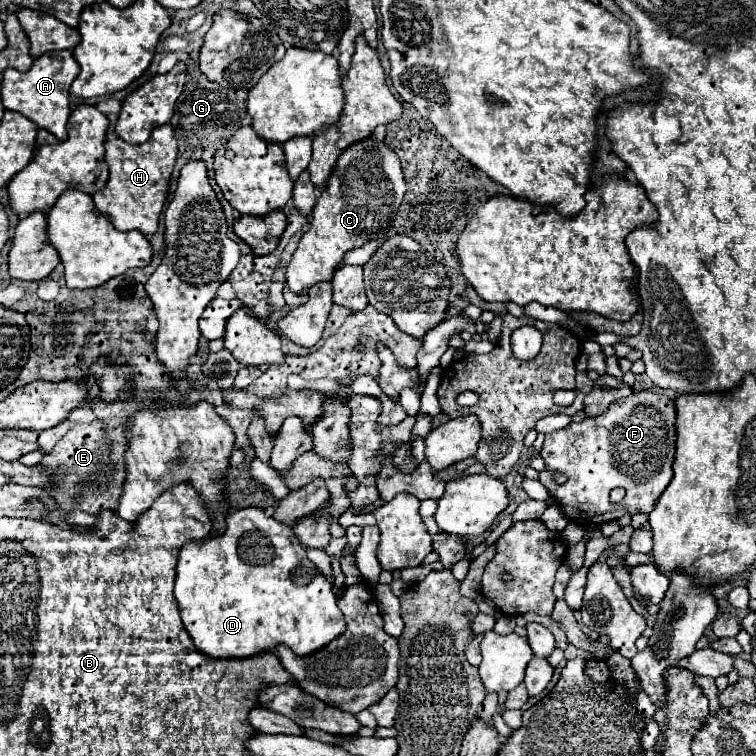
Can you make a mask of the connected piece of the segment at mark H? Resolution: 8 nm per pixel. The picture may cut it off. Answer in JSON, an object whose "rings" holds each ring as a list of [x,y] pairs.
{"rings":[[[170,124],[158,126],[150,140],[138,146],[126,144],[120,138],[106,140],[106,162],[110,166],[110,178],[104,190],[92,194],[96,208],[114,224],[116,230],[138,230],[152,236],[158,230],[158,218],[166,204],[168,182],[178,158],[178,144],[174,128]]]}

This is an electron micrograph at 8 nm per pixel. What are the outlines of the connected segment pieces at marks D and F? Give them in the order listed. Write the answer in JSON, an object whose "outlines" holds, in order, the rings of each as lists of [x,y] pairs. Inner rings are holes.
{"outlines":[[[[244,508],[238,510],[234,514],[226,516],[226,532],[224,534],[216,534],[214,538],[206,538],[206,542],[190,542],[180,550],[180,558],[178,558],[178,568],[176,568],[176,586],[174,586],[174,596],[178,600],[180,606],[180,614],[182,614],[182,622],[184,628],[188,630],[194,648],[198,652],[202,652],[208,658],[250,658],[250,656],[258,656],[264,652],[272,652],[276,650],[276,646],[284,644],[288,646],[296,656],[310,656],[314,652],[318,652],[320,648],[328,646],[332,640],[336,640],[338,636],[344,634],[346,630],[346,622],[344,616],[340,612],[340,608],[336,606],[336,596],[332,592],[332,584],[316,570],[316,566],[306,558],[306,548],[298,542],[298,538],[294,536],[292,528],[286,524],[276,522],[274,518],[268,518],[264,510],[256,510],[256,508]]],[[[634,392],[628,398],[616,400],[610,404],[610,408],[596,416],[596,418],[586,418],[582,422],[570,422],[566,428],[560,428],[556,432],[550,432],[544,438],[544,446],[540,450],[540,456],[546,462],[546,470],[540,472],[538,480],[546,486],[550,496],[556,498],[560,504],[560,510],[564,516],[586,528],[592,524],[604,524],[612,522],[624,514],[650,514],[652,508],[656,506],[658,498],[666,490],[666,486],[672,480],[672,462],[676,454],[676,406],[674,400],[668,398],[666,394],[658,392]],[[552,472],[562,472],[568,476],[568,482],[558,486],[552,480]],[[622,486],[626,490],[626,498],[618,504],[610,502],[610,490]]]]}

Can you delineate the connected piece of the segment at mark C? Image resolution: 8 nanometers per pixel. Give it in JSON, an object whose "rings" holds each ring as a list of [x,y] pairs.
{"rings":[[[378,138],[356,142],[340,154],[328,188],[316,200],[310,216],[312,228],[302,236],[286,270],[286,286],[296,292],[308,292],[318,282],[332,282],[334,270],[342,264],[344,254],[364,246],[372,238],[386,238],[398,206],[406,194],[406,182],[398,156]]]}

